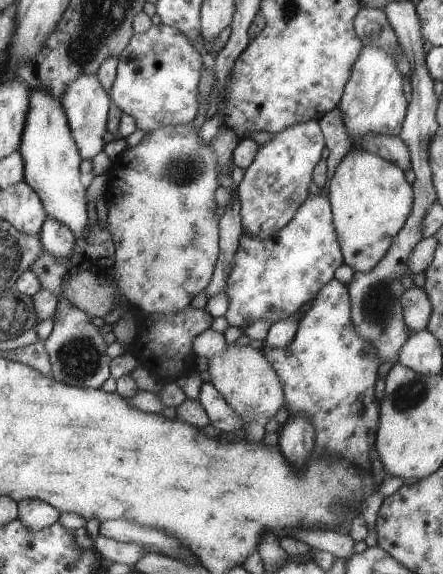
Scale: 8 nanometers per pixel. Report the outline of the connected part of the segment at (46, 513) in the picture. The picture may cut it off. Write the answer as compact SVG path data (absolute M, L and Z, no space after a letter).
M36 498L21 499L17 503L17 520L35 532L52 525L59 514L59 510Z

